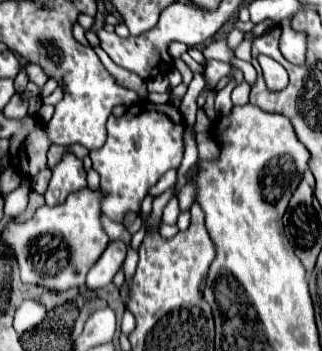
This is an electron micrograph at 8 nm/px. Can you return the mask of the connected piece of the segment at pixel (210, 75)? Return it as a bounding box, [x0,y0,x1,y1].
[204,61,232,93]

